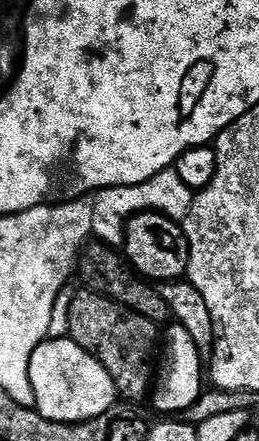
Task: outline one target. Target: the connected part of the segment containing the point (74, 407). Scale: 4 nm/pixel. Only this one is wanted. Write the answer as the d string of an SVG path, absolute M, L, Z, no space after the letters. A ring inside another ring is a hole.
M52 337L42 342L29 360L29 380L33 384L34 409L45 420L54 422L84 422L106 414L117 402L113 376L85 348L72 342L70 337Z

